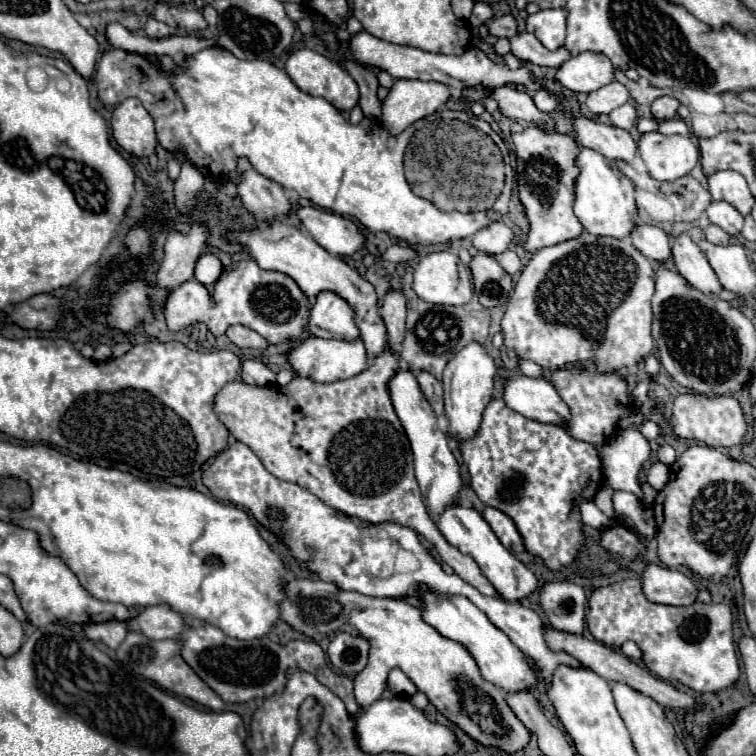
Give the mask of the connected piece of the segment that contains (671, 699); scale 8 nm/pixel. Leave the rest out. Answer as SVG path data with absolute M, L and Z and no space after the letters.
M543 626L543 638L545 638L545 644L553 650L553 652L567 652L569 656L575 656L583 666L591 668L593 672L597 672L601 678L609 680L609 682L625 682L629 684L631 688L635 688L637 692L641 694L647 694L651 696L655 702L659 702L661 706L665 708L693 708L695 706L695 700L689 696L689 694L683 694L679 692L677 688L673 688L669 682L665 680L659 680L655 678L653 674L649 674L645 668L641 668L639 664L635 664L633 660L629 660L627 656L615 652L613 648L601 644L601 642L595 642L595 640L589 640L585 636L579 636L579 634L569 634L569 632L559 632L557 628L553 626Z

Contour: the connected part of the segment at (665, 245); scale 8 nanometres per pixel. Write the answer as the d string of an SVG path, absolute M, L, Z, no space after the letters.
M637 224L631 232L633 246L655 260L657 264L665 264L671 260L671 238L653 224Z

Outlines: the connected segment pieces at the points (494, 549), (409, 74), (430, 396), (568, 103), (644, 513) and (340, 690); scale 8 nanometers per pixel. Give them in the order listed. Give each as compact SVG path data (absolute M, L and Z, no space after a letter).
M451 504L447 506L439 520L437 520L437 528L441 530L441 534L445 536L445 540L455 546L459 552L463 554L471 554L475 558L475 562L479 564L481 572L489 578L489 582L497 588L497 592L501 594L503 600L509 602L517 602L521 598L525 598L527 594L535 592L539 588L535 574L525 568L495 536L495 532L491 532L491 526L483 520L483 516L475 510L475 508L465 508L461 504Z
M357 32L351 34L349 40L349 50L357 62L369 68L379 68L389 72L395 80L399 78L417 78L417 80L435 80L441 84L447 84L451 88L465 88L465 86L475 86L483 84L487 88L497 88L503 84L525 84L529 90L539 90L543 84L537 84L531 76L531 70L527 66L521 66L519 70L509 70L507 66L493 64L479 48L471 46L465 54L461 56L447 56L447 54L433 54L425 52L419 48L409 48L409 46L395 46L391 42L383 42L369 32Z
M417 372L417 382L419 382L425 398L429 400L433 412L437 416L443 416L443 384L441 384L441 380L431 376L431 372Z
M565 98L565 116L571 116L575 122L577 142L585 148L593 148L607 156L609 160L623 160L633 164L637 158L637 142L623 128L599 124L579 116L579 102Z
M613 492L613 506L615 512L621 516L623 524L637 532L641 538L653 538L657 534L655 518L651 508L643 508L639 498L631 492Z
M211 624L189 626L183 632L181 656L185 662L209 684L223 702L247 702L251 698L271 698L283 692L289 676L289 668L299 668L311 672L323 686L327 686L335 696L339 696L351 716L359 714L361 706L353 696L353 680L345 674L337 674L329 664L327 656L317 642L311 640L289 640L285 646L269 638L255 640L235 640Z

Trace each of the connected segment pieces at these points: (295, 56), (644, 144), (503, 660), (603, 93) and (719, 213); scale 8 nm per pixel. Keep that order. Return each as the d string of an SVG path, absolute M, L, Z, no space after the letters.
M297 50L289 56L287 64L285 64L285 70L289 74L289 78L297 84L299 90L311 94L311 96L321 96L325 98L327 102L331 102L337 110L343 110L343 112L351 112L353 106L357 106L359 102L359 86L355 84L355 80L347 74L345 68L341 68L337 62L329 60L327 56L315 52L315 50Z
M647 132L639 140L639 154L655 180L677 180L687 176L699 162L699 148L689 136L665 136Z
M425 592L421 596L421 602L423 602L425 622L431 624L445 638L461 642L477 660L477 666L485 680L489 680L491 684L499 686L505 692L521 692L521 690L535 692L537 690L537 684L539 684L537 672L529 664L527 656L523 656L523 652L519 652L519 648L511 644L511 638L503 630L495 628L495 624L491 624L491 620L479 608L475 608L475 604L471 604L463 596L453 596L451 600L447 600L433 592Z
M611 82L595 92L591 92L587 96L587 108L593 112L593 114L609 114L611 110L619 108L621 104L629 102L629 92L623 84L619 82Z
M711 202L711 206L707 208L707 216L709 216L711 224L721 226L731 236L741 232L741 228L743 228L743 216L727 202Z

